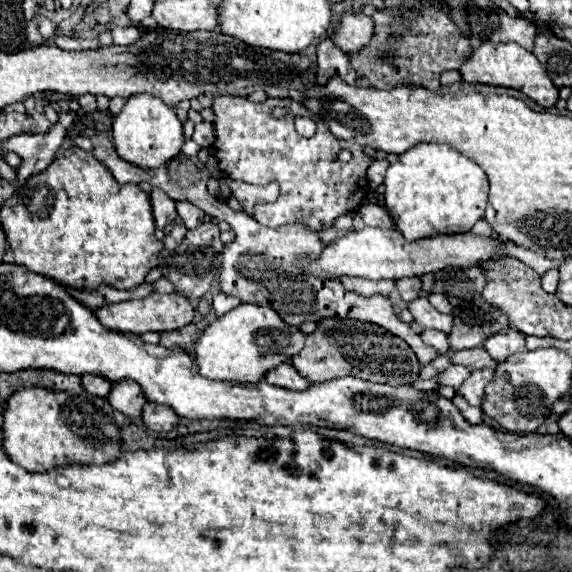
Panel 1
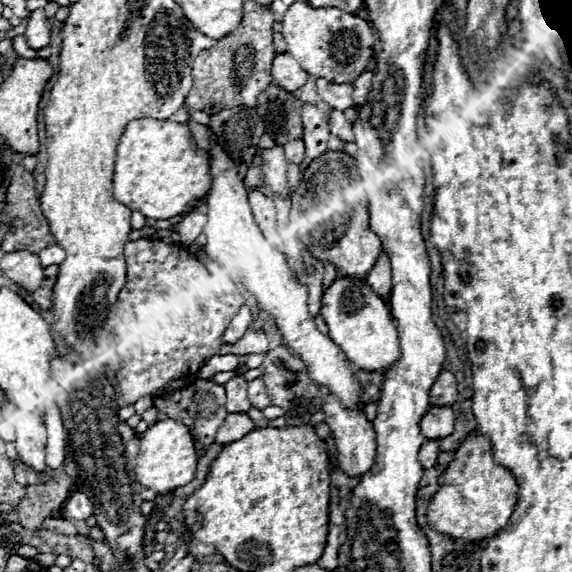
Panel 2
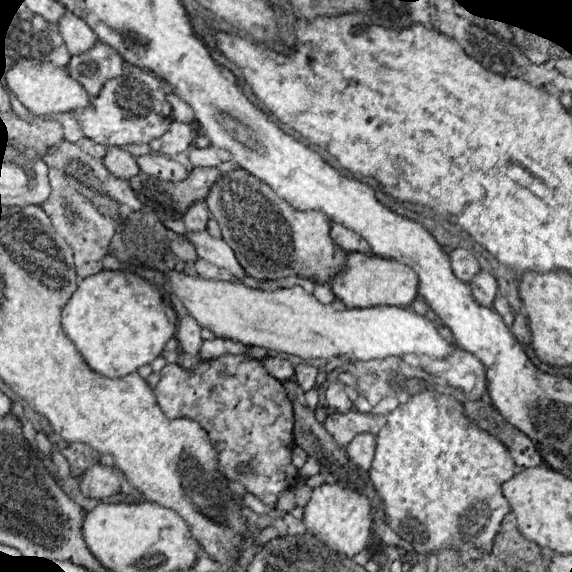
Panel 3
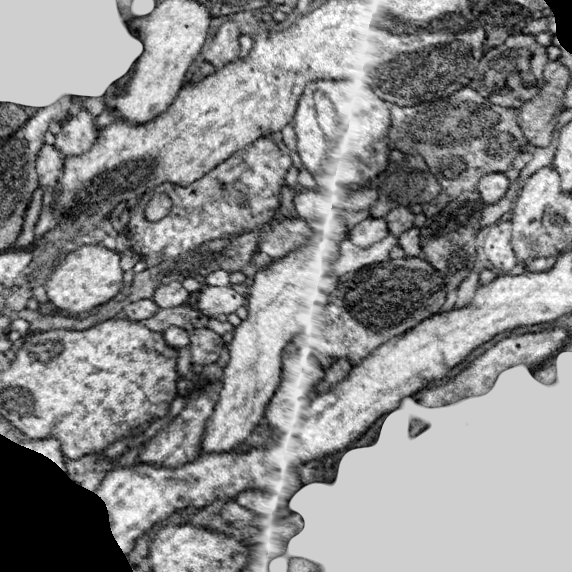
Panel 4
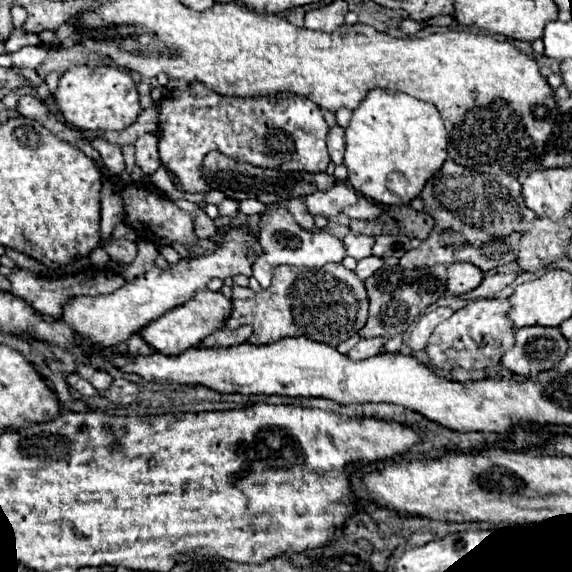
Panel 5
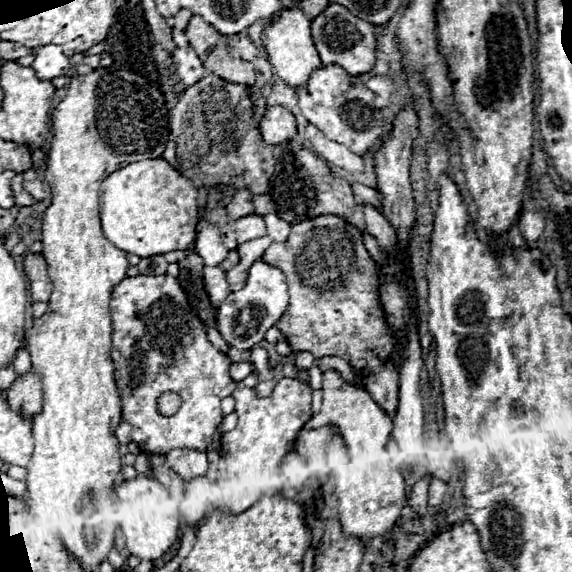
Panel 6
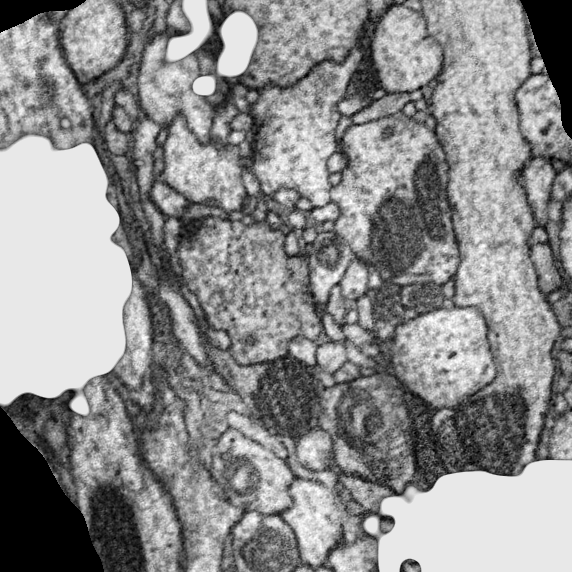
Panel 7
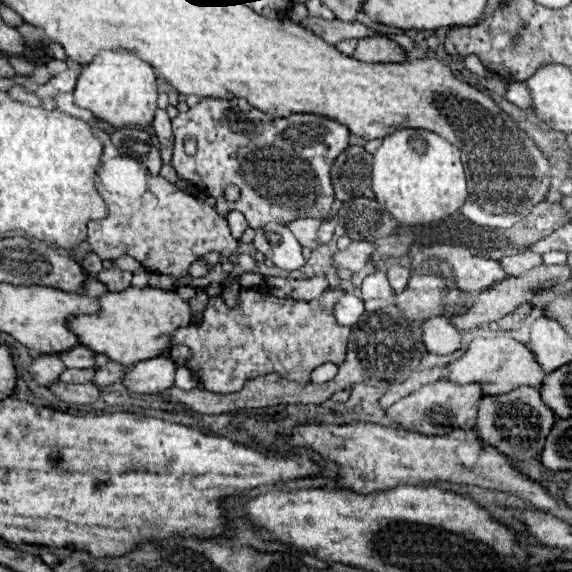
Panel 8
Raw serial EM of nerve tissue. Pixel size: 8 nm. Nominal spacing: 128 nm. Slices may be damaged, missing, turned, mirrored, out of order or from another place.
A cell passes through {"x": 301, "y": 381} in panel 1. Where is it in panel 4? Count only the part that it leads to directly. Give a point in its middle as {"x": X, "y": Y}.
{"x": 342, "y": 368}

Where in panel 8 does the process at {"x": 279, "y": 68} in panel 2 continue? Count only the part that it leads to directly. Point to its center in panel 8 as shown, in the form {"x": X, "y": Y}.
{"x": 440, "y": 338}

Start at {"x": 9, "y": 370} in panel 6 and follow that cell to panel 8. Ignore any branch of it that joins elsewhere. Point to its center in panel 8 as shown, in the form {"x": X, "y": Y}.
{"x": 316, "y": 8}

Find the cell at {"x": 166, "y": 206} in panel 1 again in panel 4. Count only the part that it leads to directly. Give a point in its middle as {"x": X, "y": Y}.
{"x": 145, "y": 310}

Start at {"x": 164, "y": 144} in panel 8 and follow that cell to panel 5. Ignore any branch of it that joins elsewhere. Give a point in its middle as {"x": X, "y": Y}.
{"x": 148, "y": 160}

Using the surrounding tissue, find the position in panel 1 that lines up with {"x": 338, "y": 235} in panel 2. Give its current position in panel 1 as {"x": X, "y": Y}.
{"x": 321, "y": 341}

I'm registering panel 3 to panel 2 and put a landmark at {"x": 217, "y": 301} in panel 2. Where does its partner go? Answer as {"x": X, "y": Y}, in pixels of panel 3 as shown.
{"x": 260, "y": 375}

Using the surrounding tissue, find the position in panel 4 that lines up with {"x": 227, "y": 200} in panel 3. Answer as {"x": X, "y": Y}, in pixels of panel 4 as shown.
{"x": 431, "y": 274}

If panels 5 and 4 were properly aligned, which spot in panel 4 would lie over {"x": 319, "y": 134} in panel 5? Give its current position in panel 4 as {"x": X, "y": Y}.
{"x": 270, "y": 164}

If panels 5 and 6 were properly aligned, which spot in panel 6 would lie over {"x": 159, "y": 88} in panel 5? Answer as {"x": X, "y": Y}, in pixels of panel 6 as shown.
{"x": 127, "y": 452}

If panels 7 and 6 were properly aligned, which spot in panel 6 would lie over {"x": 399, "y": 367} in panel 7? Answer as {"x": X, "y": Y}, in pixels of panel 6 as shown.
{"x": 186, "y": 206}

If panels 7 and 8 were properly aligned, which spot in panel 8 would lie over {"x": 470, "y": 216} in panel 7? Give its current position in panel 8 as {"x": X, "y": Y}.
{"x": 301, "y": 101}

